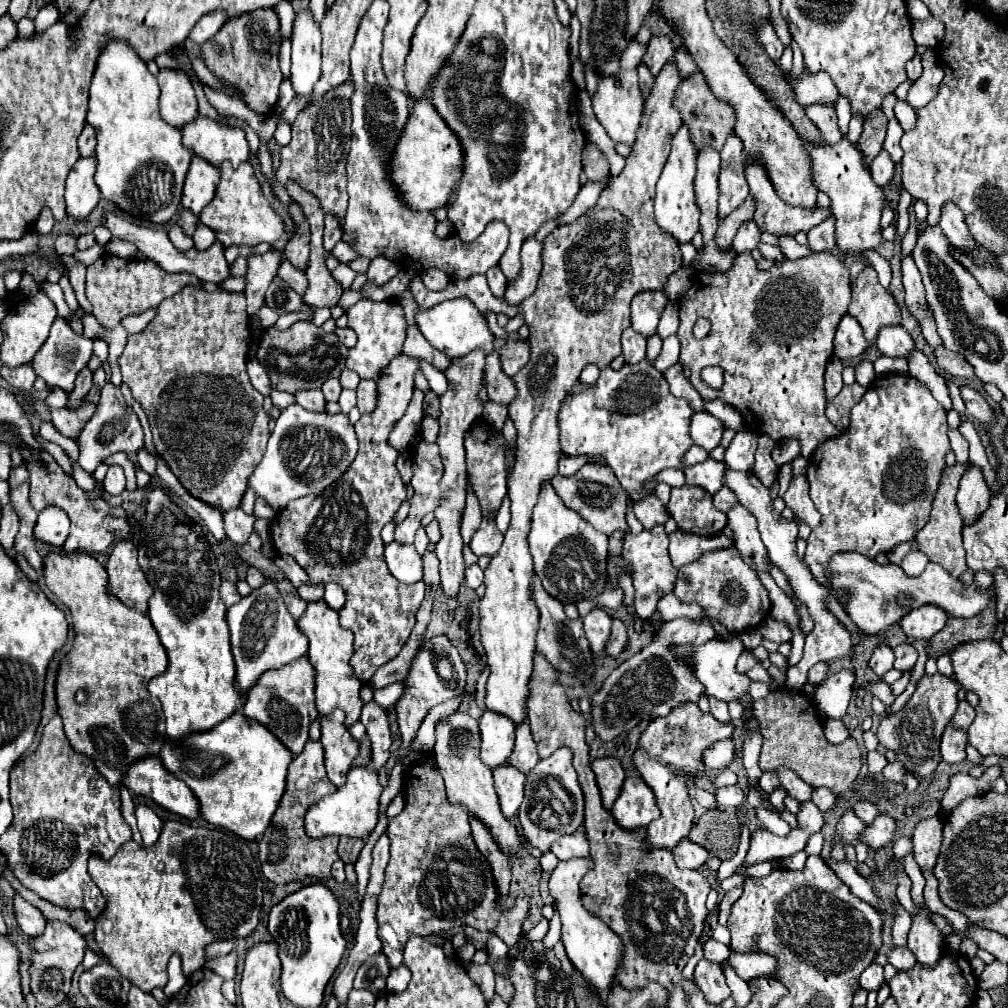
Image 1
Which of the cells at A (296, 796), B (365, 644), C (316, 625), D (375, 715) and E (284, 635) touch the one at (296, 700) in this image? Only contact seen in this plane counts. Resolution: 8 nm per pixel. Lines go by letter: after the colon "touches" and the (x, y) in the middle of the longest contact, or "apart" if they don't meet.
A: touches (302, 749)
B: apart
C: touches (314, 684)
D: apart
E: touches (273, 669)

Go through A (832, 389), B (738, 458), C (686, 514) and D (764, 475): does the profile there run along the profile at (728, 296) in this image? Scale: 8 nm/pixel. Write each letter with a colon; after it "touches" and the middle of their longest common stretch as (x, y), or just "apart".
A: touches (823, 379)
B: touches (752, 431)
C: apart
D: touches (769, 437)

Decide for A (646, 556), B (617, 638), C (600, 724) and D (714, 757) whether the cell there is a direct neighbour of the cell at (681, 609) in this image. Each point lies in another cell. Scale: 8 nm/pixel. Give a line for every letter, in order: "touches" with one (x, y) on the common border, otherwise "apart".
A: touches (662, 597)
B: apart
C: touches (680, 617)
D: apart

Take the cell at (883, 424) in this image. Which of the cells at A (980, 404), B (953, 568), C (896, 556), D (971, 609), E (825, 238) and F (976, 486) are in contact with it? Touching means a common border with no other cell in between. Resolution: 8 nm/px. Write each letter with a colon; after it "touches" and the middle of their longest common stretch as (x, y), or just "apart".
A: apart
B: touches (931, 503)
C: touches (898, 544)
D: touches (828, 572)
E: apart
F: apart

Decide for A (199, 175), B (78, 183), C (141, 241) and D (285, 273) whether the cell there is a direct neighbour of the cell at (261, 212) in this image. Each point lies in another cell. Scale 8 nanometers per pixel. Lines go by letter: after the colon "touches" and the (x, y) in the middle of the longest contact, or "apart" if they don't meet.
A: touches (214, 192)
B: apart
C: touches (220, 243)
D: apart

